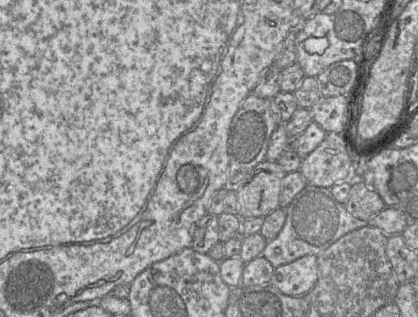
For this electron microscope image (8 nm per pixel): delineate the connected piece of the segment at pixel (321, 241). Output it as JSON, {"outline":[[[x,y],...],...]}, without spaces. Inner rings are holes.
{"outline":[[[307,185],[299,194],[296,195],[293,201],[286,208],[286,220],[283,228],[275,238],[267,242],[261,255],[265,257],[275,269],[306,255],[318,256],[342,236],[356,229],[365,227],[366,225],[369,225],[368,221],[363,221],[352,216],[346,210],[344,204],[338,202],[334,198],[329,188]]]}

